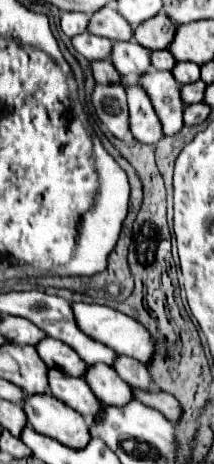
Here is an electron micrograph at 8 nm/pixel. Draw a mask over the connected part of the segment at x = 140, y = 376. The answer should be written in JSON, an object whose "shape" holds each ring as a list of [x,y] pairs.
{"shape":[[[119,356],[117,358],[117,366],[115,370],[121,374],[121,378],[125,378],[125,382],[129,382],[133,388],[137,390],[153,390],[153,382],[151,382],[151,374],[145,366],[141,366],[137,360],[129,358],[129,356]]]}

